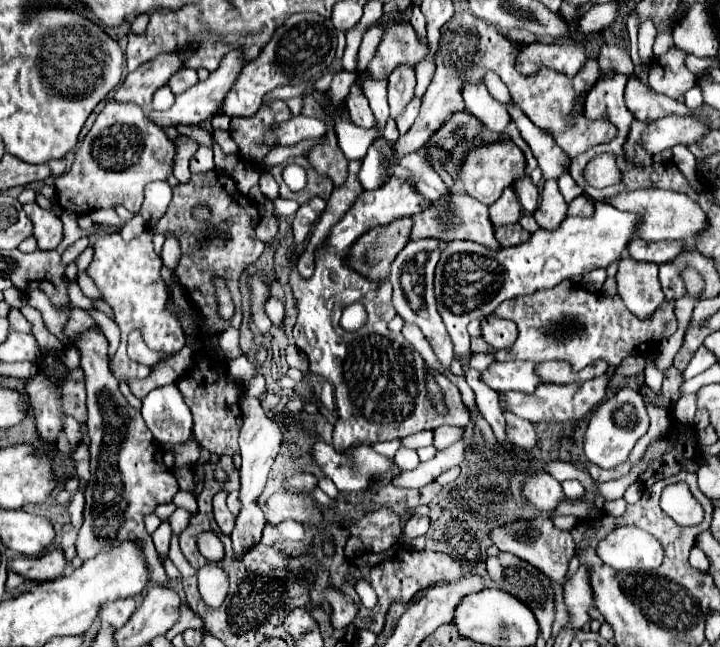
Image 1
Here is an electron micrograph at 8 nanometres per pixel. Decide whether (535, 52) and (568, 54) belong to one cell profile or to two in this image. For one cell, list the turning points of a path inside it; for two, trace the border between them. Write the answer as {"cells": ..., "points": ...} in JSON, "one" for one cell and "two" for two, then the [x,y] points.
{"cells":"one","points":[[552,50]]}

